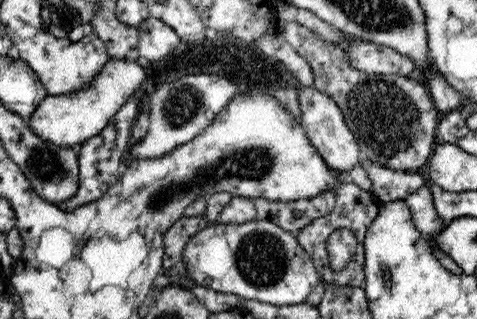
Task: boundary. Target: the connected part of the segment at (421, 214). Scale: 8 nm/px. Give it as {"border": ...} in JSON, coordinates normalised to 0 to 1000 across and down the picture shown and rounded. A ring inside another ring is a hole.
{"border":[[[895,580],[857,608],[847,630],[860,655],[872,718],[895,755],[901,746],[897,734],[922,730],[933,715],[933,702],[939,702],[914,668],[914,649],[906,630],[906,599],[897,592]]]}

